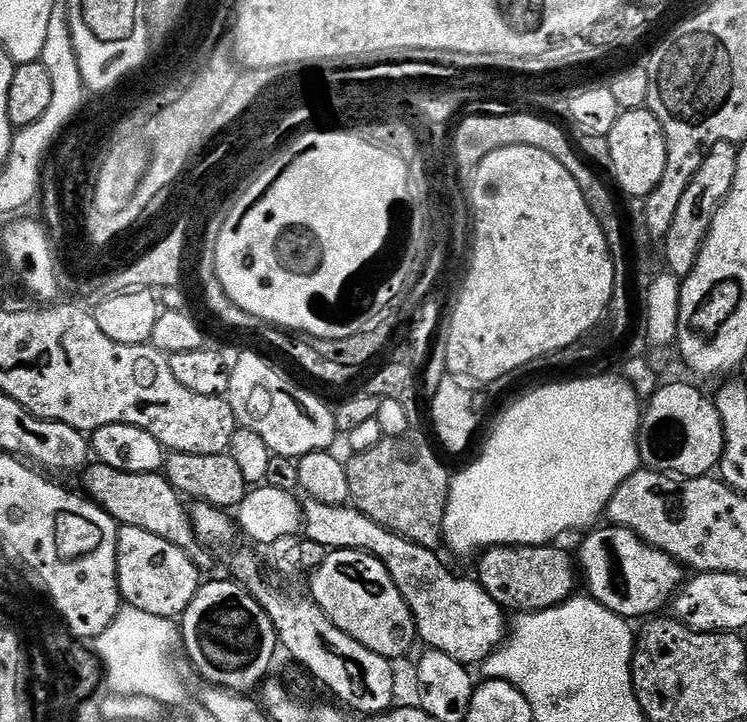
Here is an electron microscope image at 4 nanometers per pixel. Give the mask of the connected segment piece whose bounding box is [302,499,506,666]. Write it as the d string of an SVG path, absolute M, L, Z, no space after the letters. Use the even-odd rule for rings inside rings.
M305 499L302 504L302 536L327 550L353 548L378 558L386 566L394 586L402 594L412 612L417 637L428 643L434 652L450 654L459 664L481 665L506 639L505 609L500 607L475 578L455 576L436 557L431 548L423 548L398 534L388 532L378 522L366 518L351 503L330 506L317 500Z

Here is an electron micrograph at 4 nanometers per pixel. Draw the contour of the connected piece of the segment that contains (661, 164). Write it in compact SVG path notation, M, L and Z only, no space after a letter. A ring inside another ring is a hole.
M647 108L621 111L606 138L608 160L612 163L612 176L625 197L646 197L662 182L662 174L668 165L668 143L658 118Z

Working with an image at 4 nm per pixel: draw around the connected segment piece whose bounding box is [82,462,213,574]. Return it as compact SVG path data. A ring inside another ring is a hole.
M92 462L83 469L84 488L87 499L97 504L120 526L138 526L138 530L147 530L149 534L158 534L158 538L178 546L198 566L201 573L208 574L212 568L211 551L208 551L196 538L189 509L184 504L180 493L170 486L170 482L160 472L123 472L99 462Z

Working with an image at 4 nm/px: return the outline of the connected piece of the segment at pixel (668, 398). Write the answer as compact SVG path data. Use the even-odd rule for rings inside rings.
M668 382L660 386L652 397L646 400L640 413L640 429L636 445L640 451L640 462L645 469L671 474L676 478L707 476L719 465L724 449L724 427L715 403L708 400L695 388L695 383Z

